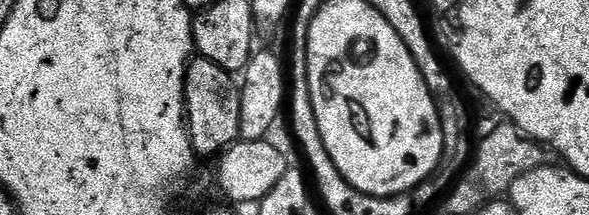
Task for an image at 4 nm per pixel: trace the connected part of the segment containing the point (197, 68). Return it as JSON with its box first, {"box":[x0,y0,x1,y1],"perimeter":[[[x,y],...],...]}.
{"box":[185,57,241,159],"perimeter":[[[194,57],[185,73],[185,121],[189,127],[193,153],[198,159],[216,159],[239,141],[240,107],[241,87],[238,79],[212,60]]]}

